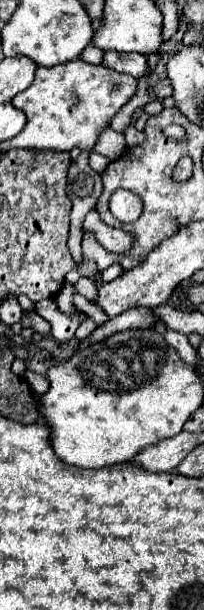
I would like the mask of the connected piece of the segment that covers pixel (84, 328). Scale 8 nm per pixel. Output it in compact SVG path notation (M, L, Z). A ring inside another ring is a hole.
M85 317L81 323L79 323L79 327L77 327L77 333L75 333L75 337L79 339L79 341L83 341L87 335L91 335L91 331L97 327L97 323L93 321L93 319L89 319L89 317Z

